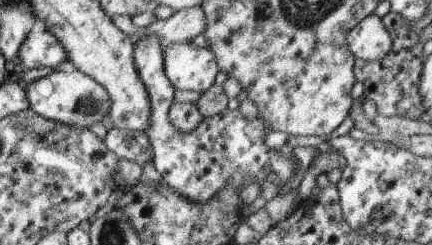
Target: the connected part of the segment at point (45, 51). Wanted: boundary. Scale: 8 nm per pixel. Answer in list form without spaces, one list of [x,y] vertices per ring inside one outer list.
[[[36,25],[18,48],[17,60],[23,70],[38,68],[56,68],[60,62],[67,60],[65,50],[58,39],[46,27]]]

